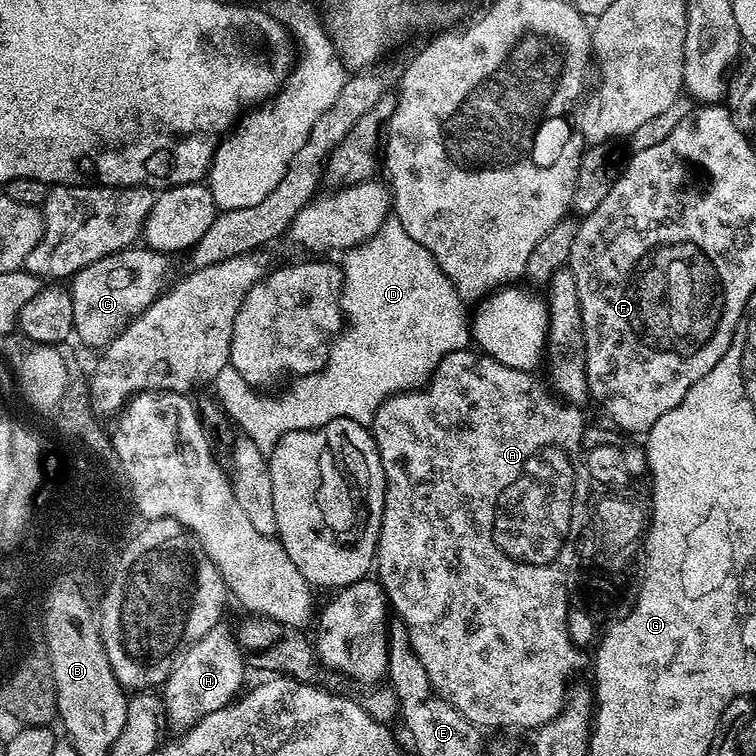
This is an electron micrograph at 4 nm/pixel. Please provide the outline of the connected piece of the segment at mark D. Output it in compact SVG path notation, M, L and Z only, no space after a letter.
M395 214L389 215L387 222L378 230L378 234L372 236L365 244L360 244L357 248L351 249L343 257L342 271L344 273L344 286L340 293L340 306L344 310L346 323L343 325L342 331L336 337L332 347L328 349L328 361L324 363L324 367L319 368L314 374L295 377L289 383L291 385L278 398L259 398L261 396L259 391L249 387L246 380L242 378L242 374L238 373L238 370L235 370L232 364L227 364L218 370L218 374L212 381L212 387L214 387L215 392L213 395L216 402L220 405L221 411L227 417L229 415L234 420L235 424L243 431L241 433L248 440L254 442L262 453L270 454L274 446L286 434L293 433L294 430L318 429L327 422L336 421L338 418L353 420L365 426L371 425L373 414L380 409L384 400L388 400L391 396L396 396L400 392L411 392L415 389L423 388L431 380L437 366L444 358L458 350L469 347L470 312L469 309L464 309L467 308L466 301L460 297L458 290L454 290L450 278L446 278L446 274L438 266L438 262L434 262L430 250L426 250L426 246L414 242L414 238L410 238L406 234L406 230L402 230L402 222Z

